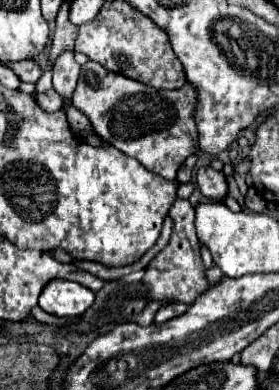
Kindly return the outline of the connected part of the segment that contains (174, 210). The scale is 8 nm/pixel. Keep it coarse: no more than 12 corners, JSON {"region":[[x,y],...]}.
{"region":[[169,208],[169,244],[149,262],[151,300],[191,304],[209,284],[195,208]]}

